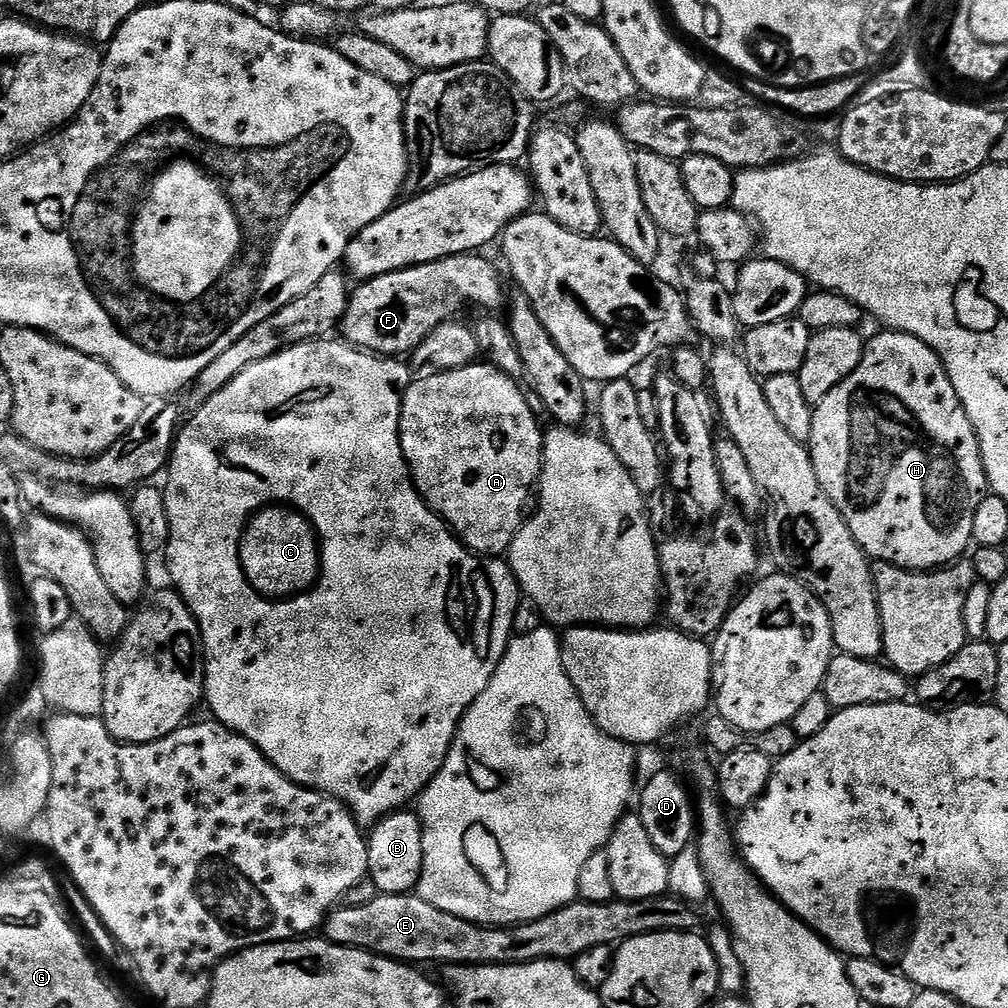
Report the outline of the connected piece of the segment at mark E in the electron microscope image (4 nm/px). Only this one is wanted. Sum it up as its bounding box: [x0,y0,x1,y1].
[322,894,697,966]

